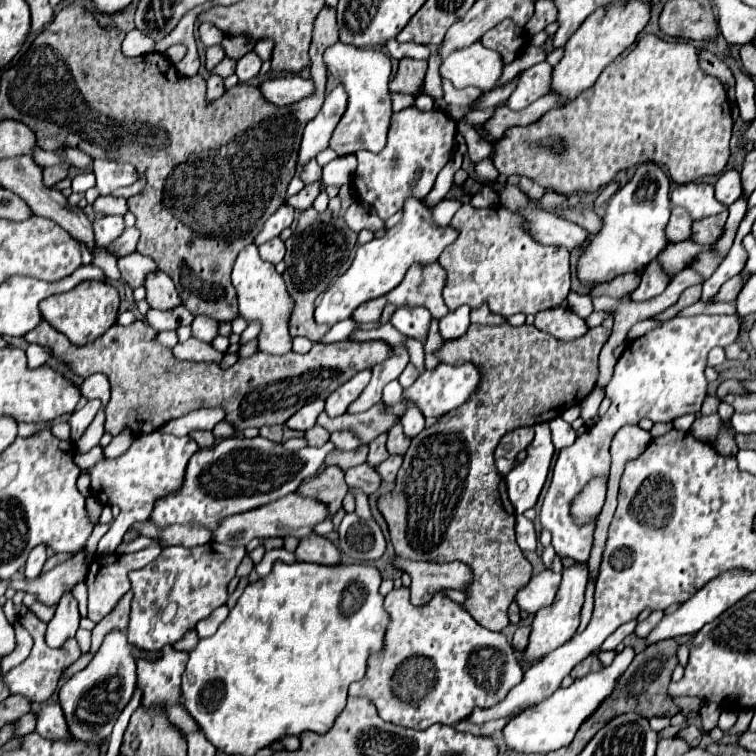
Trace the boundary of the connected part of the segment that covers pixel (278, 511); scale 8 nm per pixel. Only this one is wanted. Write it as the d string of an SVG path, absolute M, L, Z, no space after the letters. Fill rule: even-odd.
M298 491L272 501L270 505L262 505L258 509L250 509L242 515L234 515L228 517L226 521L222 521L222 525L218 525L218 529L212 533L212 539L222 543L222 545L248 545L254 537L258 539L266 539L266 537L286 537L292 535L296 539L302 539L306 535L312 533L312 529L322 523L324 519L328 519L328 505L310 497L300 495Z

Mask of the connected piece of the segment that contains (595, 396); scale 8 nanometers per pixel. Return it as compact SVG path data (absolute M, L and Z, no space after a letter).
M596 386L585 399L580 401L581 418L584 421L588 419L594 419L596 422L598 421L600 418L598 409L604 397L605 390Z

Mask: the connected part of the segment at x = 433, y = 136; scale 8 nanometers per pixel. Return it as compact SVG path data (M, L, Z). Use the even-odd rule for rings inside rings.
M416 107L402 109L392 115L388 129L388 143L380 153L358 151L356 153L357 168L353 175L353 186L360 201L368 203L380 219L390 219L398 209L402 209L408 197L422 199L434 187L436 175L450 161L456 125L452 117L444 111L420 111ZM416 171L422 171L416 177ZM364 173L370 173L366 179Z

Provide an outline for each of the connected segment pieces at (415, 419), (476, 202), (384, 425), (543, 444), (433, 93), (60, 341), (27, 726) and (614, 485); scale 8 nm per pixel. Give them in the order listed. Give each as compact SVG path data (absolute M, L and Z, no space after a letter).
M406 399L406 411L404 411L400 423L408 437L416 437L424 429L424 415L420 413L420 409L416 405L412 405L412 401Z
M484 187L482 191L478 191L472 199L470 199L470 203L474 205L474 207L492 207L492 205L498 205L498 195L496 195L496 191L492 189L492 187Z
M382 401L360 415L344 413L336 419L330 419L326 413L322 413L318 417L318 425L322 425L328 433L342 431L342 429L354 431L354 435L366 445L370 445L378 437L378 433L386 433L394 423L398 423L398 417L392 415Z
M548 423L536 425L534 431L536 435L532 443L526 447L526 459L514 465L514 469L508 475L504 475L506 485L508 485L508 497L516 513L524 513L526 509L534 507L544 487L550 461L554 455L554 445L550 439Z
M438 50L432 52L427 61L428 69L425 76L424 93L429 95L433 99L442 98L442 78L439 74L441 59L440 57L438 57Z
M42 319L32 333L24 335L24 339L28 343L50 345L52 353L70 363L74 373L82 377L92 373L108 375L112 381L112 403L106 405L104 413L106 431L112 435L118 435L124 427L130 427L136 435L152 433L170 419L202 407L222 407L236 429L244 427L244 415L248 415L248 427L284 425L300 407L316 399L326 399L356 373L382 363L392 353L392 347L386 341L314 343L306 355L294 351L282 357L254 353L248 359L238 359L230 369L222 369L218 363L180 361L170 349L156 345L154 335L156 331L146 321L134 321L128 327L116 323L94 343L74 347L62 333Z
M30 711L24 717L20 717L20 721L16 725L16 735L20 735L20 733L24 733L24 735L26 733L32 733L34 727L36 727L36 715Z
M626 425L622 427L610 445L611 467L610 479L608 479L608 493L606 493L606 503L602 509L602 517L598 523L598 531L596 531L596 543L594 543L594 553L590 555L588 563L590 563L590 573L592 577L598 575L598 565L602 559L602 551L604 551L604 543L606 543L606 535L608 535L608 525L614 517L617 507L617 497L619 492L620 477L624 471L624 463L632 457L638 457L638 453L642 453L648 445L648 441L652 439L650 431L640 429L638 425Z

